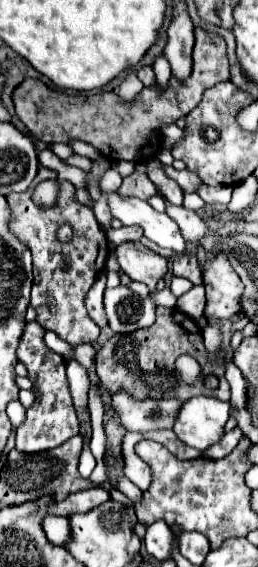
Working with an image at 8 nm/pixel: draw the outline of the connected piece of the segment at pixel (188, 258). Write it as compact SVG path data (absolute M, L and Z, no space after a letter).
M188 244L186 254L174 260L172 272L174 272L174 276L182 276L182 278L190 280L194 286L202 284L202 272L200 272L198 260L196 260L196 244Z

